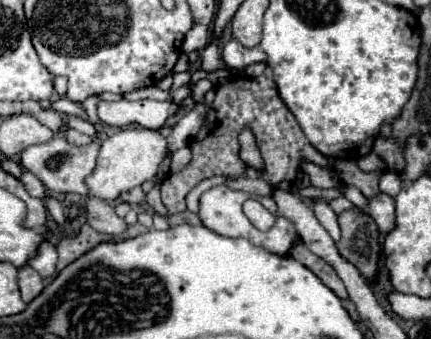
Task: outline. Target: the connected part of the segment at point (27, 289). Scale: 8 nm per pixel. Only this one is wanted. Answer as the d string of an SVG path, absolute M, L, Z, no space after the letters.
M26 265L26 267L22 267L18 271L18 283L20 283L20 293L22 293L22 301L24 303L30 303L44 289L42 277L30 265Z

